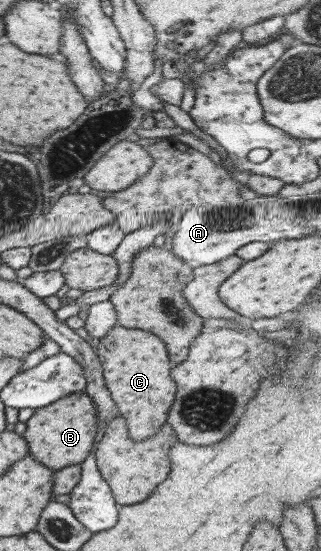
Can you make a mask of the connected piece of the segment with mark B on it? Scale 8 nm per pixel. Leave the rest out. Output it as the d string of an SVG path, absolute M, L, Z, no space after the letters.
M87 392L67 394L45 407L34 409L26 421L25 432L22 435L27 443L29 453L38 464L53 472L80 465L81 461L92 452L93 439L97 430L95 422L95 406Z

